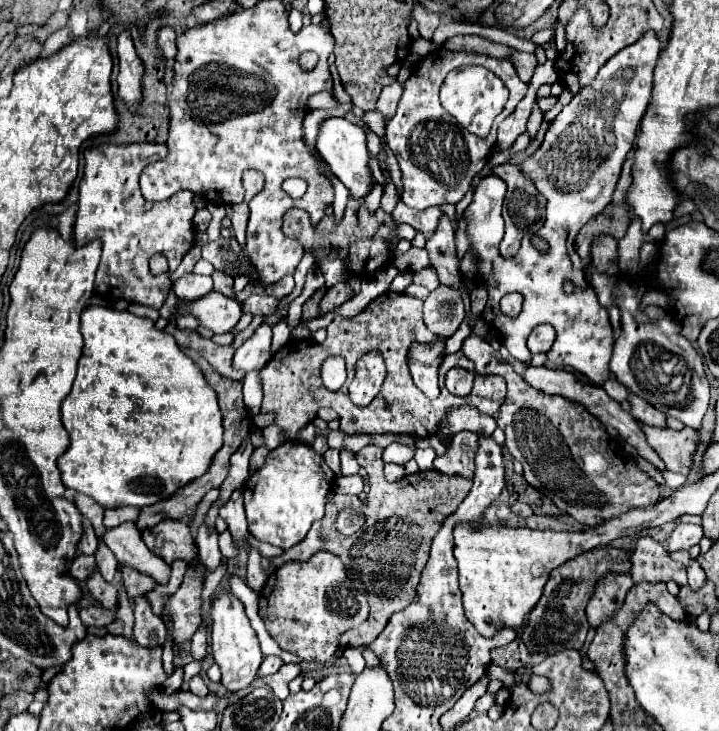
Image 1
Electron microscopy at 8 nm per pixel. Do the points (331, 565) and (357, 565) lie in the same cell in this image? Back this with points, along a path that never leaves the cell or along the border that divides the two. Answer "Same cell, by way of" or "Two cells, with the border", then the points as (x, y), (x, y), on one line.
Two cells, with the border (328, 551), (334, 552), (345, 562), (352, 583), (357, 588), (363, 590), (364, 595), (366, 595), (371, 609), (368, 619)

